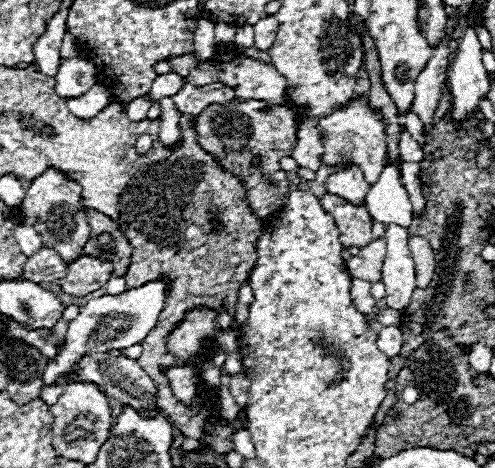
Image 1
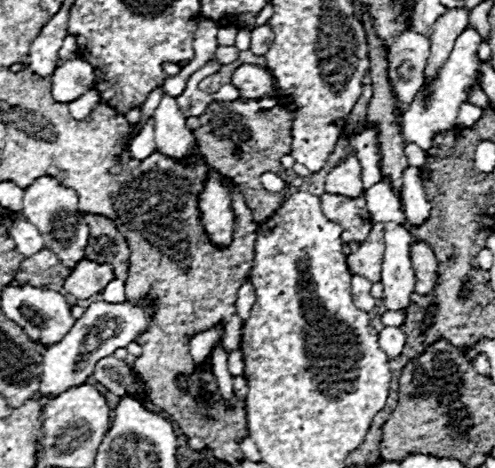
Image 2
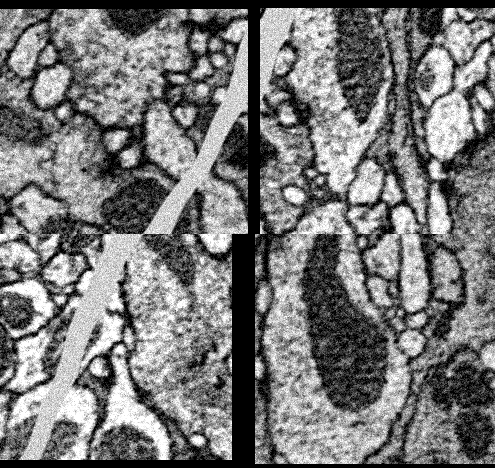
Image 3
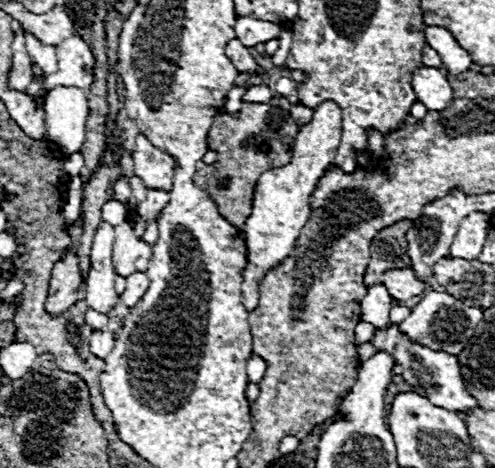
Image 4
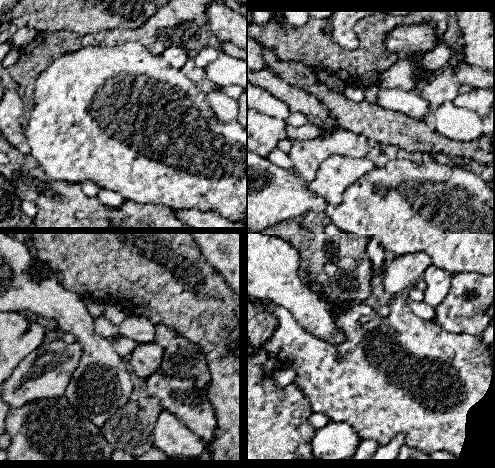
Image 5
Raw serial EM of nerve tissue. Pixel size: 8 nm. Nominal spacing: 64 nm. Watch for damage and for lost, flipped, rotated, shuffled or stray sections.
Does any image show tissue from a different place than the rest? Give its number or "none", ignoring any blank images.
none

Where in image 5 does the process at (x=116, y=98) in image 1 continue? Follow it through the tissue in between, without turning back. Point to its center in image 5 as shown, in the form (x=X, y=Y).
(x=401, y=375)

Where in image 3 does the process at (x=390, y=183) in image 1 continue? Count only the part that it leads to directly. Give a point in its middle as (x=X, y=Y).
(x=402, y=222)

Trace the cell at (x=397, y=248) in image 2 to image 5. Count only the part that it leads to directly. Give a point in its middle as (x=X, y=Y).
(x=225, y=70)

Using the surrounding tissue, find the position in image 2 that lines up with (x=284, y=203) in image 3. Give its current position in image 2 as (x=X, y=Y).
(x=261, y=190)

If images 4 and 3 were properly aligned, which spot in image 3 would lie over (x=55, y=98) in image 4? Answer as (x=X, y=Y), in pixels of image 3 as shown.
(x=457, y=109)

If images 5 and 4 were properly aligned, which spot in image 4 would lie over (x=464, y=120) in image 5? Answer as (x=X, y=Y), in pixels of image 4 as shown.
(x=69, y=56)

